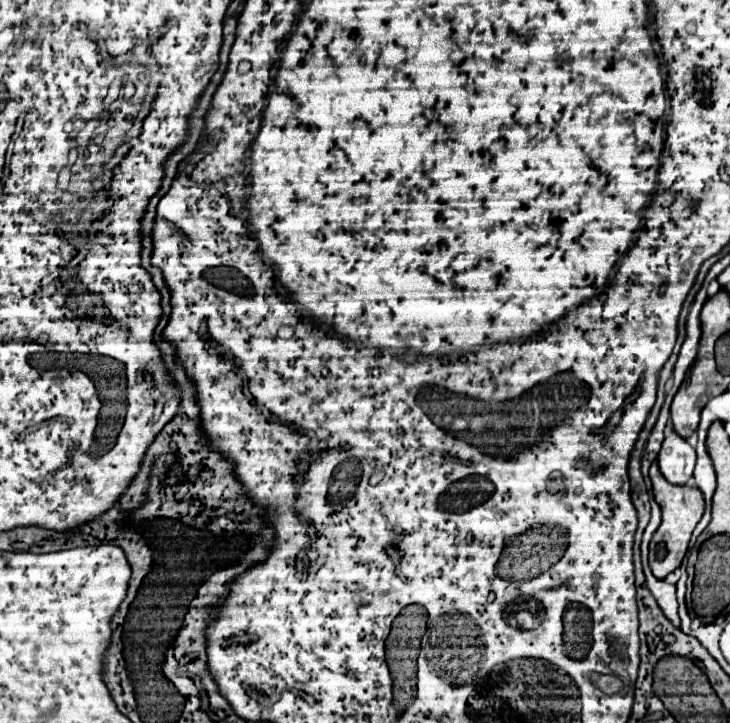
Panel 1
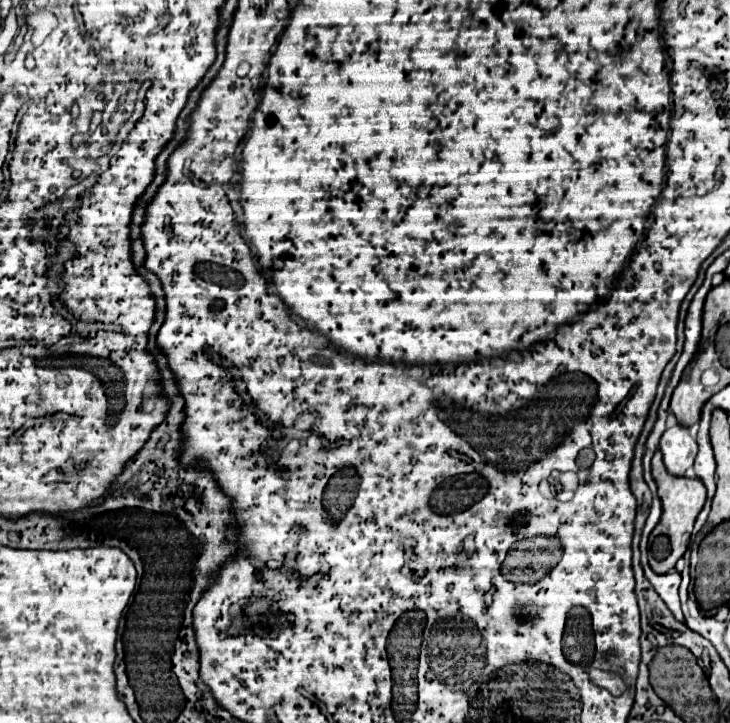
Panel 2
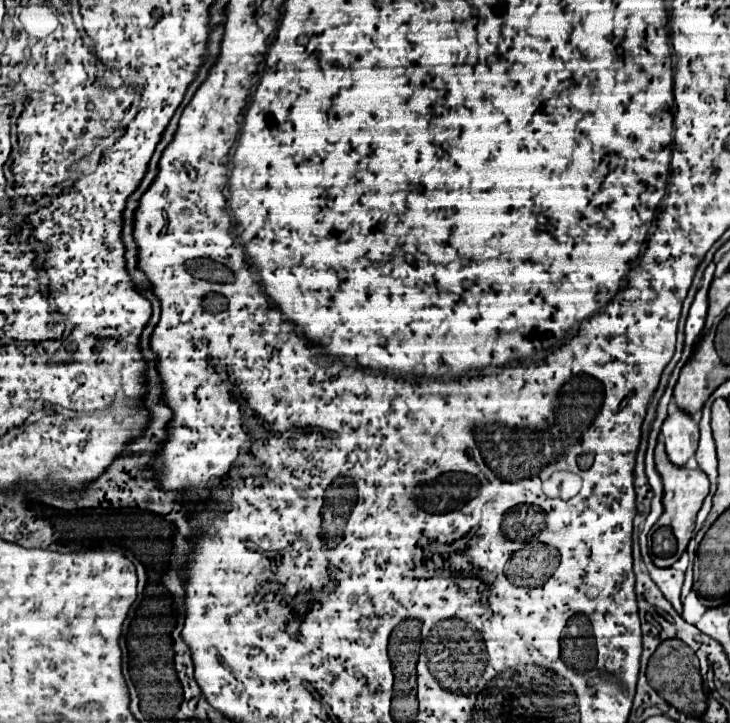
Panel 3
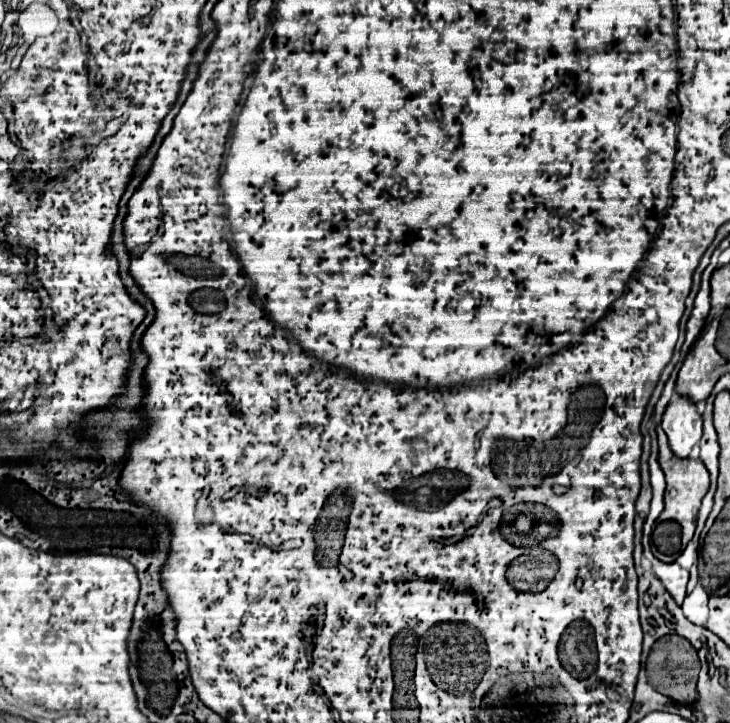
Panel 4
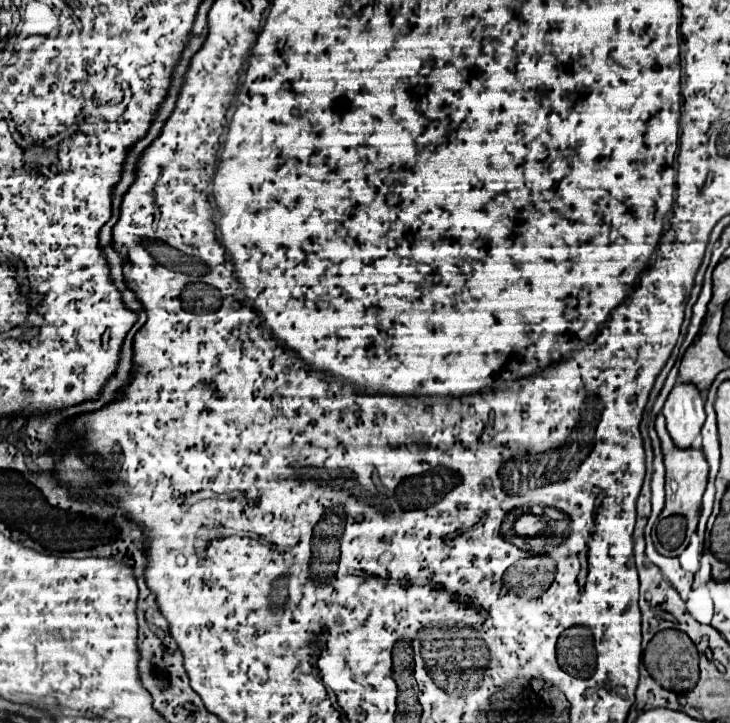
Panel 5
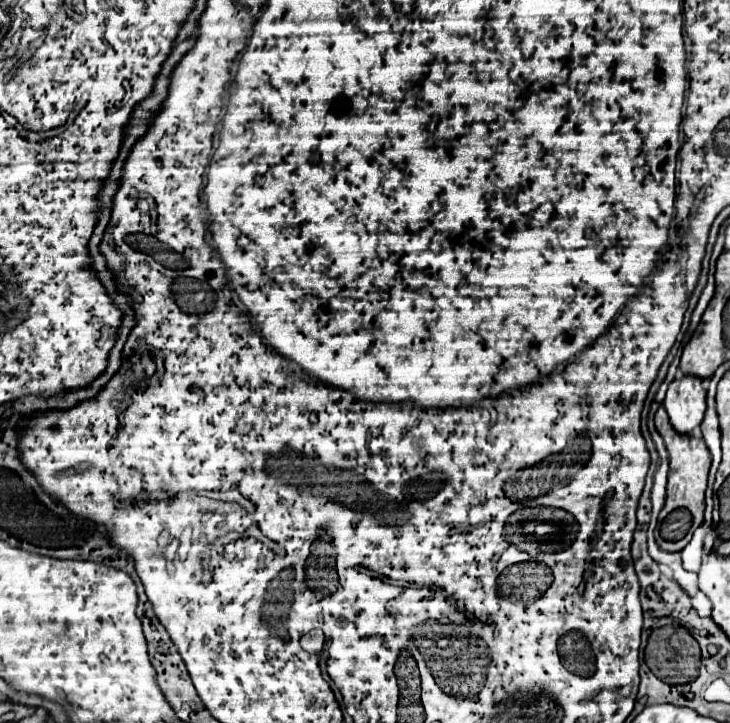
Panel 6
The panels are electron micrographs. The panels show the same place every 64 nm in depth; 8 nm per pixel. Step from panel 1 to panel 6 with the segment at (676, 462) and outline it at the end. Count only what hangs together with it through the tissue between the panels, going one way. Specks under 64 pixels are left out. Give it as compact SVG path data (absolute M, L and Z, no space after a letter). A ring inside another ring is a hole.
M694 376L674 380L666 392L664 408L678 434L692 434L706 412L706 390L702 380Z

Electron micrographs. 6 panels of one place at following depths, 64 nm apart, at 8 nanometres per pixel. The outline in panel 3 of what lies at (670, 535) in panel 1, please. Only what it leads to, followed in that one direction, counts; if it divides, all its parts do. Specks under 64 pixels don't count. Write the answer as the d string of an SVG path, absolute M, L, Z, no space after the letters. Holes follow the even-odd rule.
M662 442L656 444L654 464L656 464L656 472L660 474L662 484L664 484L664 498L662 498L664 511L662 516L660 516L660 520L658 520L653 527L670 528L672 534L676 536L676 554L668 557L652 556L652 562L654 562L656 566L666 568L666 566L672 566L672 564L682 556L682 552L686 550L686 546L688 546L690 540L693 538L696 515L698 514L698 510L702 508L704 498L708 496L710 484L708 484L708 478L704 476L704 472L698 470L698 468L696 468L696 470L690 470L690 468L672 466L672 464L668 462L668 456L666 456L666 452L664 452L664 444L662 444Z

